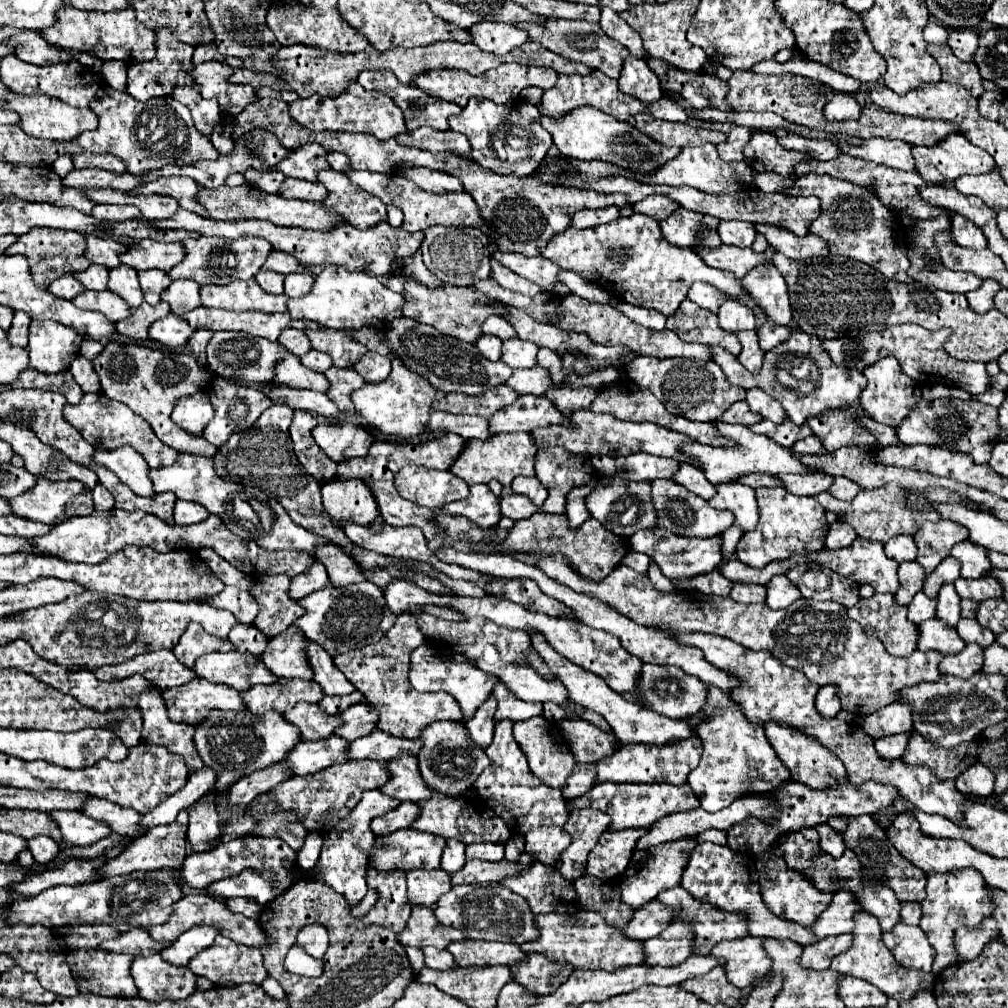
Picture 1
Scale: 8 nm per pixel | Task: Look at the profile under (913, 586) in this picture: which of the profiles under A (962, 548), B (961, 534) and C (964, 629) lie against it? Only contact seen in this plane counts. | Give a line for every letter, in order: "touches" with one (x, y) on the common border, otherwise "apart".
A: apart
B: touches (921, 566)
C: apart

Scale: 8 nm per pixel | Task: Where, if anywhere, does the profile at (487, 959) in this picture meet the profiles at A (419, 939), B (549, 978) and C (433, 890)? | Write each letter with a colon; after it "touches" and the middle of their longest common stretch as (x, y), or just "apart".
A: touches (455, 940)
B: touches (518, 960)
C: apart

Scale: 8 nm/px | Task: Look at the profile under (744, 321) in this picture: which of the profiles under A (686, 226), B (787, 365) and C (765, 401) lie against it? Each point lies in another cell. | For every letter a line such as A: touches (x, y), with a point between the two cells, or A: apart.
A: apart
B: apart
C: apart

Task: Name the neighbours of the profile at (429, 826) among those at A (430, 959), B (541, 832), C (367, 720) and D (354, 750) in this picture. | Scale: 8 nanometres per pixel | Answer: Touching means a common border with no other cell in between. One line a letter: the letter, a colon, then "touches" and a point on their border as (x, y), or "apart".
A: apart
B: touches (500, 818)
C: apart
D: apart

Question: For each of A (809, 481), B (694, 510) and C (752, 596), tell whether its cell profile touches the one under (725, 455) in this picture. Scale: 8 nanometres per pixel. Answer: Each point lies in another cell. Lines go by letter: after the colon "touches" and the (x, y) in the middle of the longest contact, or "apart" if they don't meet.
A: touches (799, 473)
B: apart
C: apart

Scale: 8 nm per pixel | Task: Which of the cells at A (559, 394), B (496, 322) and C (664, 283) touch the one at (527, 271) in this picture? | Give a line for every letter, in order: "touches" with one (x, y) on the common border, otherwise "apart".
A: apart
B: apart
C: touches (551, 260)

